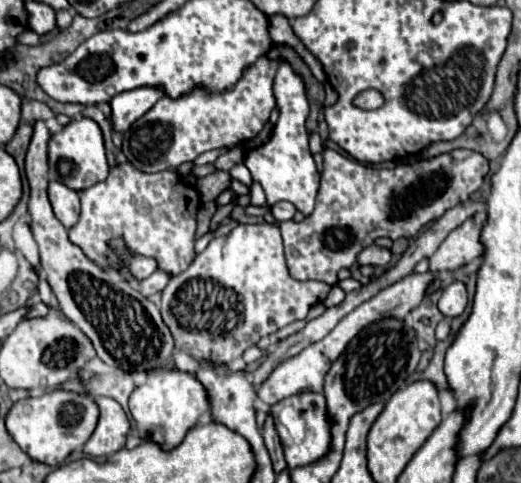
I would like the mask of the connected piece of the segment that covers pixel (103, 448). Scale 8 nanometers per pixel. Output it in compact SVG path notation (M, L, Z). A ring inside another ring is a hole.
M95 396L95 402L101 410L101 416L93 436L85 442L83 452L87 456L109 456L125 446L131 426L123 408L113 398Z

